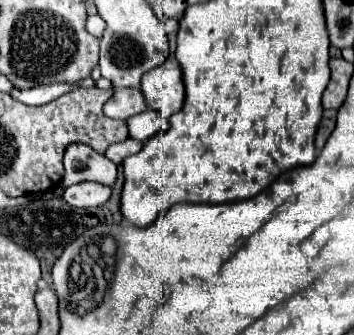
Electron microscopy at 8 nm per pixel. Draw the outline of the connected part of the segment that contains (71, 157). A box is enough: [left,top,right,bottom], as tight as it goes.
[64,145,116,187]

